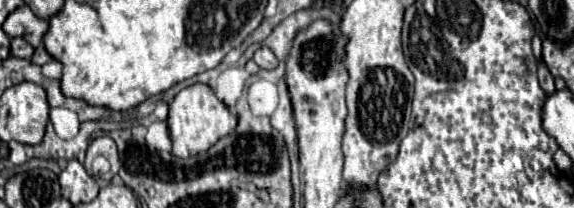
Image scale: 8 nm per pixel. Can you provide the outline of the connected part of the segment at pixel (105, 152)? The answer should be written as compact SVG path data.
M107 135L97 137L97 139L91 141L91 145L89 145L89 149L87 149L87 159L85 159L85 169L87 169L87 171L91 169L91 163L93 163L93 159L95 159L97 155L103 155L103 157L109 159L111 169L109 169L109 173L105 173L101 179L103 179L103 181L111 181L111 177L117 175L117 171L119 171L119 167L121 167L115 141L113 141L111 137L107 137Z

